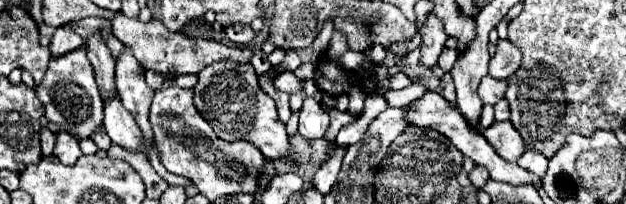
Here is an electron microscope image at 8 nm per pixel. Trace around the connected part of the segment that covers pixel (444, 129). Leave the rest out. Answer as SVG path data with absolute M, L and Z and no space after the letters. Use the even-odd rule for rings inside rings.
M425 92L419 100L411 102L411 104L407 106L405 120L407 120L409 124L413 124L413 126L419 126L419 128L433 128L433 130L441 132L443 136L447 136L447 138L455 144L457 150L461 150L465 156L469 156L475 164L485 166L485 168L489 170L489 174L491 174L493 180L509 182L509 184L515 184L515 186L517 186L517 184L531 184L531 186L535 186L535 188L541 186L539 176L535 176L535 174L531 174L531 172L527 172L527 170L523 170L523 168L517 166L517 164L505 162L505 160L491 148L491 144L487 144L487 140L485 140L481 134L475 134L473 130L469 130L469 124L467 124L465 118L459 114L457 106L449 106L449 104L445 102L445 98L439 96L437 92Z

